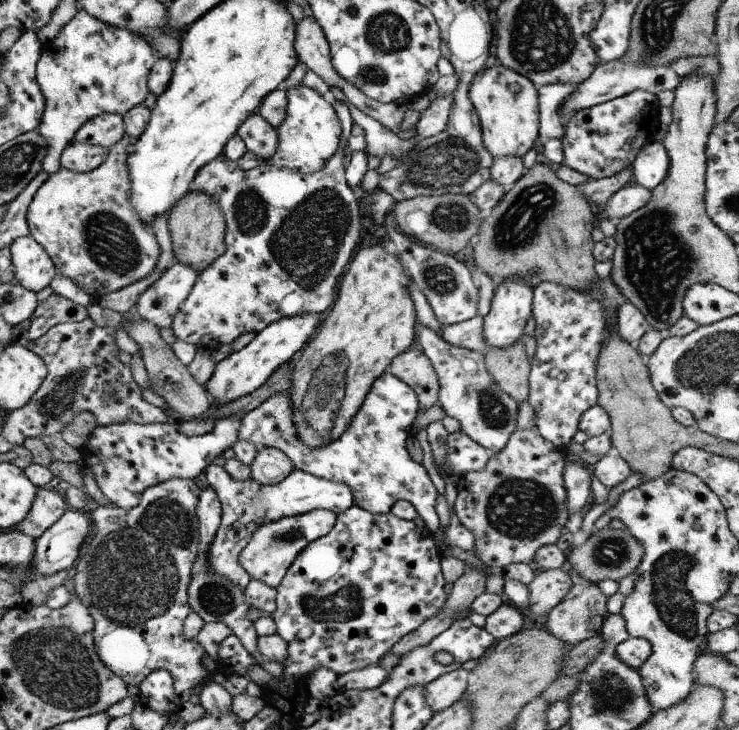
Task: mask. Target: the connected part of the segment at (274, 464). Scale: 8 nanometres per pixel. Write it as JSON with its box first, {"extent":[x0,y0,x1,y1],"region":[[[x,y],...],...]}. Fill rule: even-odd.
{"extent":[251,447,295,485],"region":[[[264,447],[257,451],[251,464],[251,477],[261,485],[273,485],[282,482],[295,466],[282,450]]]}

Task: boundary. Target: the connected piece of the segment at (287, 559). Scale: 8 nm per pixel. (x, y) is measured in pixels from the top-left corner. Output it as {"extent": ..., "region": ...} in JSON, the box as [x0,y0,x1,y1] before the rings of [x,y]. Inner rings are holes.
{"extent":[239,509,337,587],"region":[[[314,509],[301,515],[284,517],[259,526],[240,553],[239,563],[253,579],[261,580],[268,586],[277,587],[298,554],[312,541],[326,536],[334,528],[336,519],[337,514],[331,510]]]}

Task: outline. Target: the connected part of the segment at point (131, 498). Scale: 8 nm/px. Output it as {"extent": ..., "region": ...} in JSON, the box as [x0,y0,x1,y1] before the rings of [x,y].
{"extent":[82,415,242,510],"region":[[[230,415],[229,417],[216,418],[213,429],[205,435],[189,437],[183,435],[172,421],[166,423],[112,423],[111,425],[96,425],[89,434],[88,442],[82,448],[82,464],[103,492],[108,503],[117,507],[130,510],[141,501],[142,493],[150,487],[166,482],[170,479],[196,478],[212,462],[216,462],[218,456],[232,447],[239,440],[239,426],[242,415]]]}

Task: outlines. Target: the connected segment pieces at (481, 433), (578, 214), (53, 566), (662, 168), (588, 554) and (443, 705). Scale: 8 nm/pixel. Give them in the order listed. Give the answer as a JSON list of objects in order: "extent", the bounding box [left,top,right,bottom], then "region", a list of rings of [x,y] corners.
[{"extent":[416,320,519,453],"region":[[[417,320],[416,338],[422,344],[422,352],[430,359],[439,380],[438,404],[444,412],[455,418],[461,424],[461,431],[465,432],[473,441],[490,450],[491,453],[500,452],[509,441],[512,433],[517,429],[517,414],[519,403],[509,394],[506,394],[494,381],[488,369],[482,353],[448,344],[437,332],[423,327]]]},{"extent":[473,160,598,289],"region":[[[540,160],[507,190],[501,201],[486,214],[473,241],[473,258],[478,269],[489,274],[494,282],[508,277],[522,277],[533,288],[541,282],[560,283],[573,289],[591,289],[598,280],[594,270],[595,245],[592,230],[598,226],[598,213],[577,186],[563,181],[555,173],[556,167]]]},{"extent":[31,509,91,577],"region":[[[69,509],[44,534],[35,539],[31,574],[45,577],[70,569],[77,562],[86,535],[91,535],[91,520],[81,511]]]},{"extent":[631,141,670,190],"region":[[[652,141],[644,145],[631,164],[632,182],[652,190],[666,177],[669,171],[670,159],[662,141]]]},{"extent":[567,526,643,584],"region":[[[606,526],[594,530],[579,548],[572,547],[567,552],[568,570],[576,571],[587,581],[598,584],[601,580],[612,579],[619,582],[624,576],[632,576],[643,557],[643,548],[627,530],[617,530]]]},{"extent":[423,667,471,714],"region":[[[460,667],[427,684],[423,693],[432,712],[436,714],[452,706],[465,694],[471,678],[471,671]]]}]

